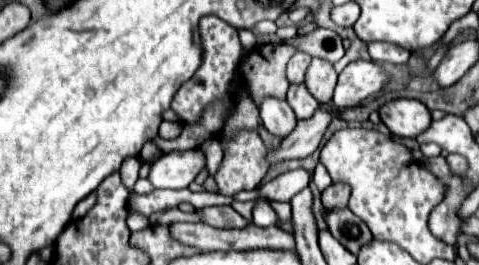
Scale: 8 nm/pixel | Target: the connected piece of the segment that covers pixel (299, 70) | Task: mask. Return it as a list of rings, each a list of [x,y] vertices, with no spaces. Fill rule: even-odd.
[[[297,52],[287,64],[287,80],[289,80],[289,84],[305,82],[305,72],[307,72],[309,64],[311,64],[311,56],[303,54],[303,52]]]

